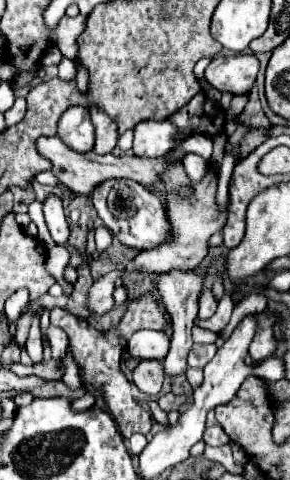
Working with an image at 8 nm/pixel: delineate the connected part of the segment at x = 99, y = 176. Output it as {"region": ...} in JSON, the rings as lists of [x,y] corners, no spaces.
{"region":[[[59,136],[39,138],[37,148],[45,158],[51,160],[51,164],[53,164],[51,172],[59,178],[59,182],[63,186],[67,186],[75,194],[91,194],[95,190],[95,186],[99,186],[101,182],[111,180],[111,178],[131,178],[131,180],[135,180],[135,182],[139,182],[143,186],[151,186],[151,184],[159,182],[161,170],[169,168],[169,164],[165,164],[161,158],[159,160],[147,160],[147,158],[137,158],[137,156],[121,156],[121,158],[117,158],[113,154],[99,156],[95,152],[79,154],[79,152],[71,150],[69,146],[65,146]]]}

